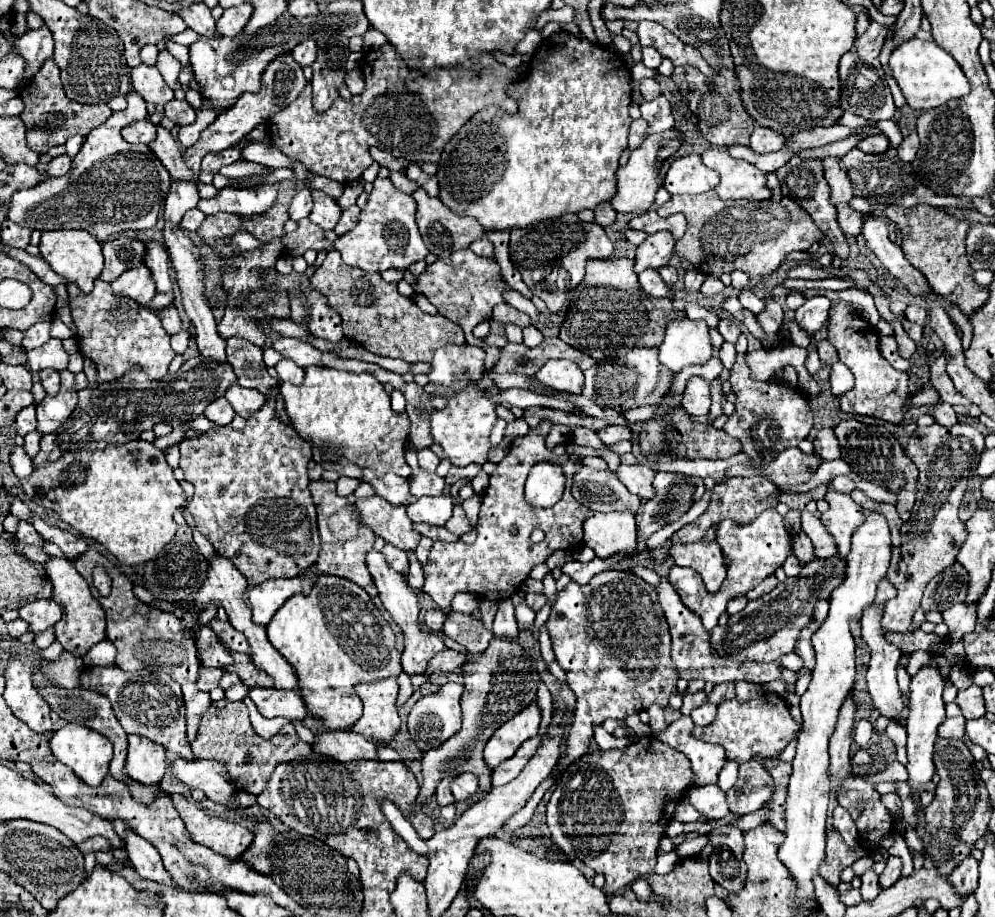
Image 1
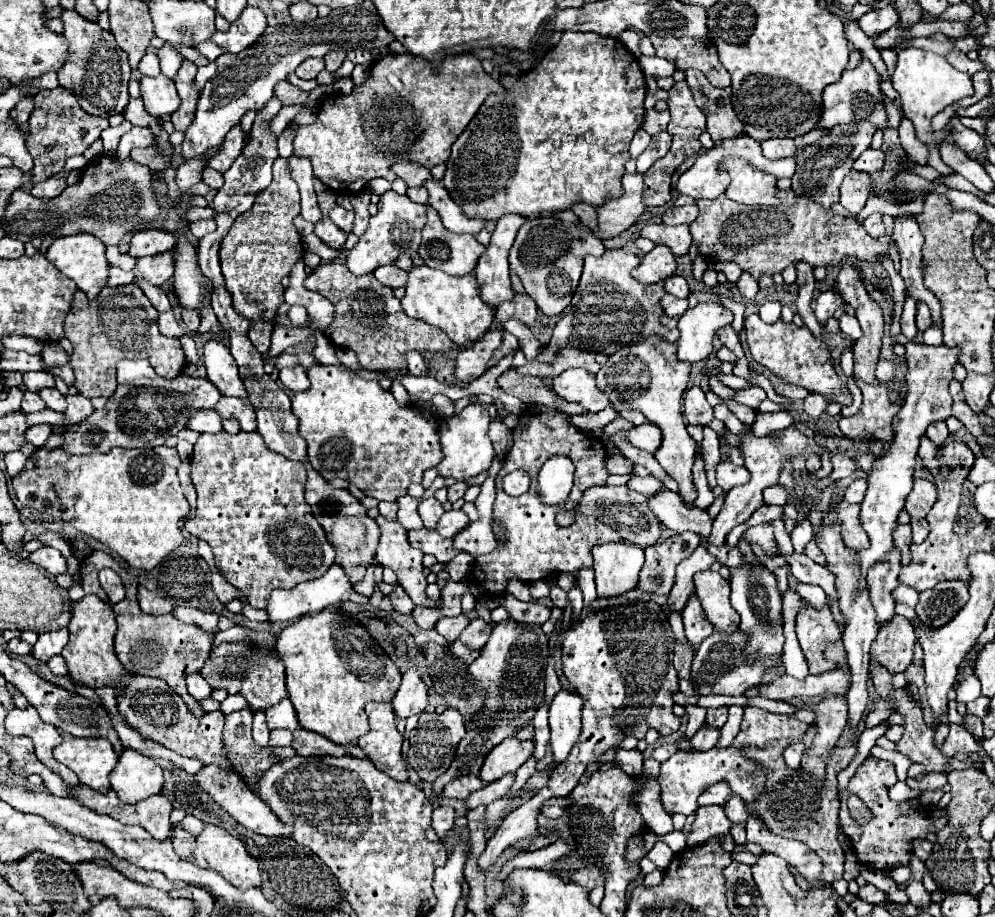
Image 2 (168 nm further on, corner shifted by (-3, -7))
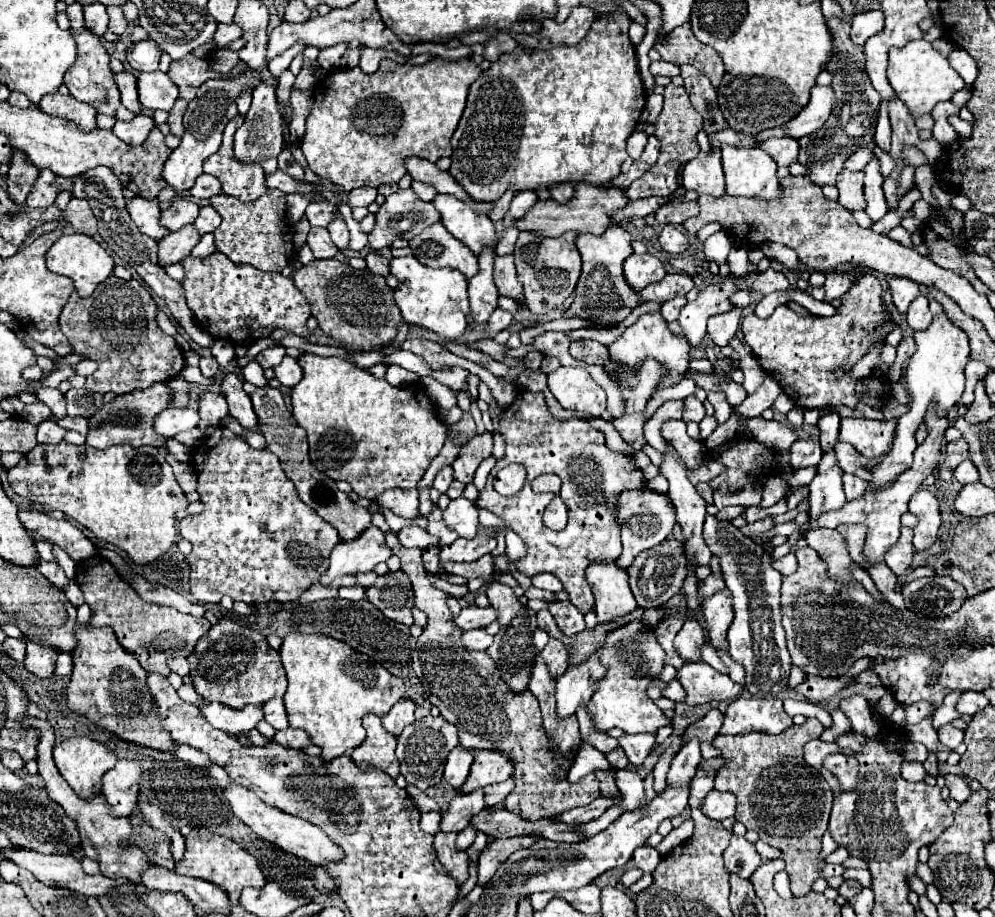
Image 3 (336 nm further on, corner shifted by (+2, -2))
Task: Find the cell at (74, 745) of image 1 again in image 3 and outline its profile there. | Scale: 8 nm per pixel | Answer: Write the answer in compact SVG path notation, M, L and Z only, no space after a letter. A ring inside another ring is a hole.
M71 737L55 745L55 765L71 789L91 799L101 791L101 777L115 767L117 757L101 743L89 737Z

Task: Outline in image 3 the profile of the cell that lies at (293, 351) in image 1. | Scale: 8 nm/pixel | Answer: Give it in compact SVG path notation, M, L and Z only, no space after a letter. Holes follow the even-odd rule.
M269 347L269 349L261 351L261 353L255 357L255 361L257 361L263 369L267 369L267 367L279 365L279 361L283 359L283 355L285 355L285 347Z

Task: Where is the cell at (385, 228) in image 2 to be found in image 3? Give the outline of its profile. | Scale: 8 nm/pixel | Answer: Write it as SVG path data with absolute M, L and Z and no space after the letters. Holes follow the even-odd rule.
M399 189L389 195L375 217L375 229L373 233L369 233L369 247L373 249L389 247L395 237L411 239L419 235L425 227L441 221L435 205L421 201L413 193L413 189Z

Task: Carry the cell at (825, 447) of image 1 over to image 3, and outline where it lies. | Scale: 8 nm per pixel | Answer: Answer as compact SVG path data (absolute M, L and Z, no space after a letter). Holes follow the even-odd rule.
M841 441L835 443L835 453L837 453L837 461L845 473L853 473L865 481L873 481L873 467L879 461L873 461L873 459L859 455L851 445L845 445Z

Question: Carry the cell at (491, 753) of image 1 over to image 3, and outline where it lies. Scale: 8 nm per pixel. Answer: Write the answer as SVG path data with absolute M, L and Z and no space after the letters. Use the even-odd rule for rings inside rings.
M475 751L475 761L467 781L461 785L459 793L473 793L475 789L507 781L513 773L513 765L503 753L495 751Z

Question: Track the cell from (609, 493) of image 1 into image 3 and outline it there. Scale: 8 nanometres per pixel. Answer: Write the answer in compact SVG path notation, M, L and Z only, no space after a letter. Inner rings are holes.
M639 489L639 491L623 493L623 497L619 497L617 521L621 525L621 541L623 541L623 555L617 561L617 565L627 569L635 559L635 555L659 545L673 533L675 507L671 505L671 499L667 495L659 495L649 489Z

